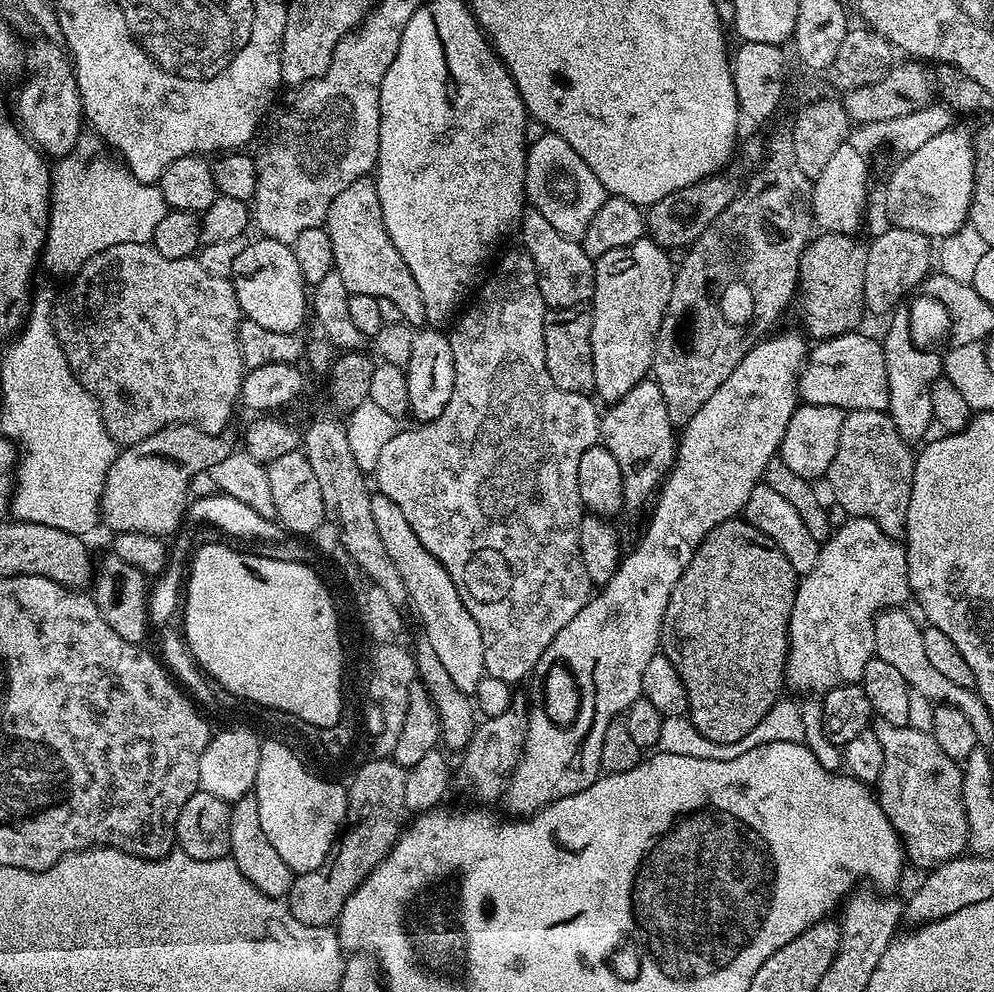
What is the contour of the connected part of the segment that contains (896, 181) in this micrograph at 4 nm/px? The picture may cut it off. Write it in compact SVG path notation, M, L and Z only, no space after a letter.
M951 126L946 131L933 136L917 150L907 153L893 170L884 190L884 208L888 222L895 228L918 230L923 236L942 240L956 234L968 220L972 205L974 166L971 131Z

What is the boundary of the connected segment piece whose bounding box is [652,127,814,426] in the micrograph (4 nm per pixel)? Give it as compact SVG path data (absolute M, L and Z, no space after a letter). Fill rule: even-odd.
M787 127L778 129L769 138L768 144L766 140L766 155L763 157L760 166L760 173L749 178L748 185L745 188L743 185L737 191L736 197L730 202L730 206L726 210L722 210L722 214L718 214L715 222L681 255L685 256L678 260L678 267L672 277L672 293L668 303L668 315L664 317L660 327L660 335L656 337L656 354L652 357L652 372L655 373L654 379L657 386L662 390L662 398L666 402L666 414L673 426L688 424L690 418L694 418L694 414L698 414L698 410L702 410L702 406L710 399L710 394L714 394L714 390L718 390L718 386L722 386L722 382L726 382L726 378L730 378L730 374L734 374L734 366L738 366L738 362L742 362L742 358L746 358L749 350L759 344L775 329L772 327L775 326L776 319L787 310L788 303L791 300L793 303L794 297L797 295L800 282L800 259L808 248L808 241L813 239L814 236L814 231L812 232L812 228L814 229L814 217L812 214L812 186L814 180L813 177L802 174L802 169L798 166L798 157L794 151L794 138ZM684 315L692 316L692 329L688 332L688 353L685 356L680 353L680 344L676 341L676 331L679 330L680 319Z

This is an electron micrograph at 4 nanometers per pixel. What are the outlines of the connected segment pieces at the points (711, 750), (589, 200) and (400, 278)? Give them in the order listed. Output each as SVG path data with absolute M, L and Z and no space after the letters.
M781 698L776 701L774 707L768 711L766 718L746 734L746 738L738 738L738 742L723 744L722 742L710 742L692 724L687 715L666 716L662 722L662 731L658 737L655 746L656 752L665 752L666 754L678 754L686 758L706 758L707 760L729 760L738 758L738 754L746 754L746 750L754 750L763 744L770 742L798 742L804 743L806 738L806 726L802 726L802 714L800 713L800 704L797 701Z
M543 136L540 141L527 145L528 157L524 171L524 195L531 207L541 212L558 234L566 234L573 238L583 236L586 226L590 226L590 218L598 214L598 206L606 198L602 182L594 178L594 170L578 158L578 154L560 136Z
M371 175L358 178L330 202L326 227L330 246L334 246L335 272L346 282L350 294L370 294L374 298L391 298L402 310L403 323L413 326L428 324L426 306L418 291L418 282L410 274L410 266L402 262L402 254L390 242L386 222L382 218L382 202L378 198L376 181Z

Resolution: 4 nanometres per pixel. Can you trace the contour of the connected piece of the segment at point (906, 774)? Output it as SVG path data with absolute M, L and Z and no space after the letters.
M876 720L874 730L882 745L884 763L878 781L878 799L900 835L907 859L923 870L931 870L961 855L968 848L963 767L938 746L932 732L890 726L885 720Z

